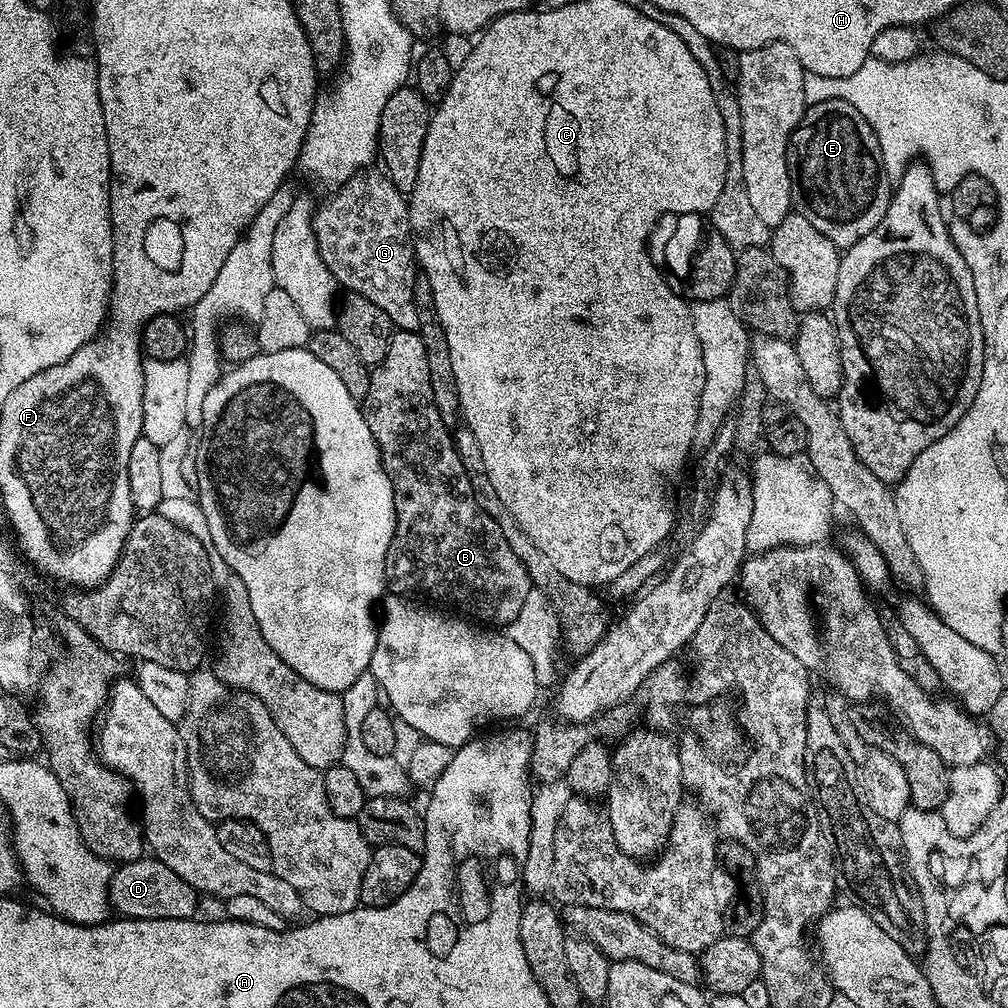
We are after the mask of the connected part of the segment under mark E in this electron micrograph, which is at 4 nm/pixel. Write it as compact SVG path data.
M827 100L826 102L809 104L805 107L804 117L798 122L796 129L788 135L788 169L790 170L790 194L792 195L793 209L799 216L806 218L806 222L814 225L819 232L826 234L826 238L830 238L830 242L834 242L836 247L841 250L854 246L862 237L870 234L870 230L874 230L874 226L878 226L878 222L882 222L888 204L892 201L893 189L890 187L890 181L884 169L882 150L878 146L878 138L870 126L870 122L866 122L866 118L862 118L862 114L858 114L858 110L854 110L854 106L850 106L850 102L845 100Z

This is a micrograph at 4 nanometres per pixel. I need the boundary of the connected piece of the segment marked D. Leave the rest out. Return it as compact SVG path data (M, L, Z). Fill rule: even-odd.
M141 858L119 865L108 883L108 903L111 911L130 920L190 920L197 915L196 899L198 893L190 886L190 882L182 882L182 878L178 878L178 874L170 870L170 866L155 858Z

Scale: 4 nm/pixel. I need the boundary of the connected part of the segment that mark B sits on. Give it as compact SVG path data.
M393 331L390 338L390 350L386 350L386 358L382 358L382 362L371 369L371 374L370 390L362 402L362 411L366 418L366 426L370 426L370 434L374 434L374 442L380 451L380 461L383 462L386 474L392 483L394 510L396 511L396 533L390 542L390 550L386 554L386 570L384 571L387 591L398 596L416 594L412 592L433 596L434 599L441 600L441 602L436 601L441 605L453 604L456 607L453 609L457 613L484 626L512 624L514 618L518 618L518 610L522 610L522 601L526 599L526 594L530 594L530 590L533 588L532 580L528 576L526 566L522 566L518 554L514 554L514 550L510 550L510 542L506 542L506 534L502 534L498 522L494 522L494 518L490 518L490 514L483 512L474 498L474 490L470 486L470 478L462 466L462 458L456 449L453 433L450 431L449 425L445 424L444 419L438 414L438 406L434 406L434 390L430 390L430 366L426 363L426 346L422 346L419 331Z

